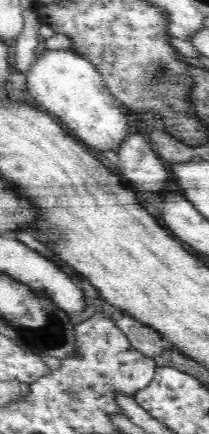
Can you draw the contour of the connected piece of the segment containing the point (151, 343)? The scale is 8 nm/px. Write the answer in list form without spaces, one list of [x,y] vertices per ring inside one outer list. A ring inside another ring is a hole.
[[[119,311],[113,318],[117,327],[130,339],[132,347],[146,357],[156,359],[163,351],[167,350],[167,345],[160,339],[159,333],[136,322],[136,319],[127,313]]]

